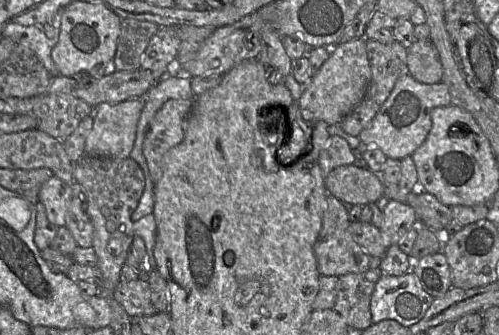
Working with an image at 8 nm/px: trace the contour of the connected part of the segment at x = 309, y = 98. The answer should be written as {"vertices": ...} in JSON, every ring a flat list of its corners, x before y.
{"vertices":[[363,37,331,48,329,57,309,83,304,85,304,91,298,100,303,120,311,124,318,121,324,121,328,125,340,124,363,100,371,81,366,41]]}

